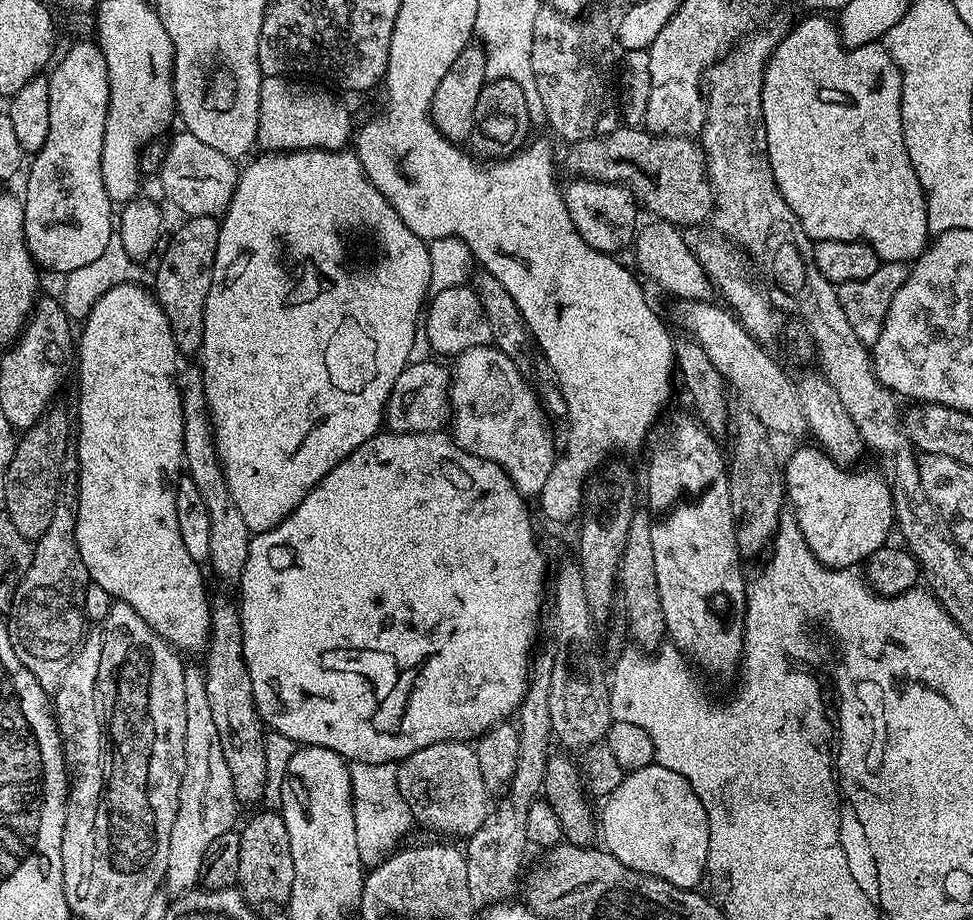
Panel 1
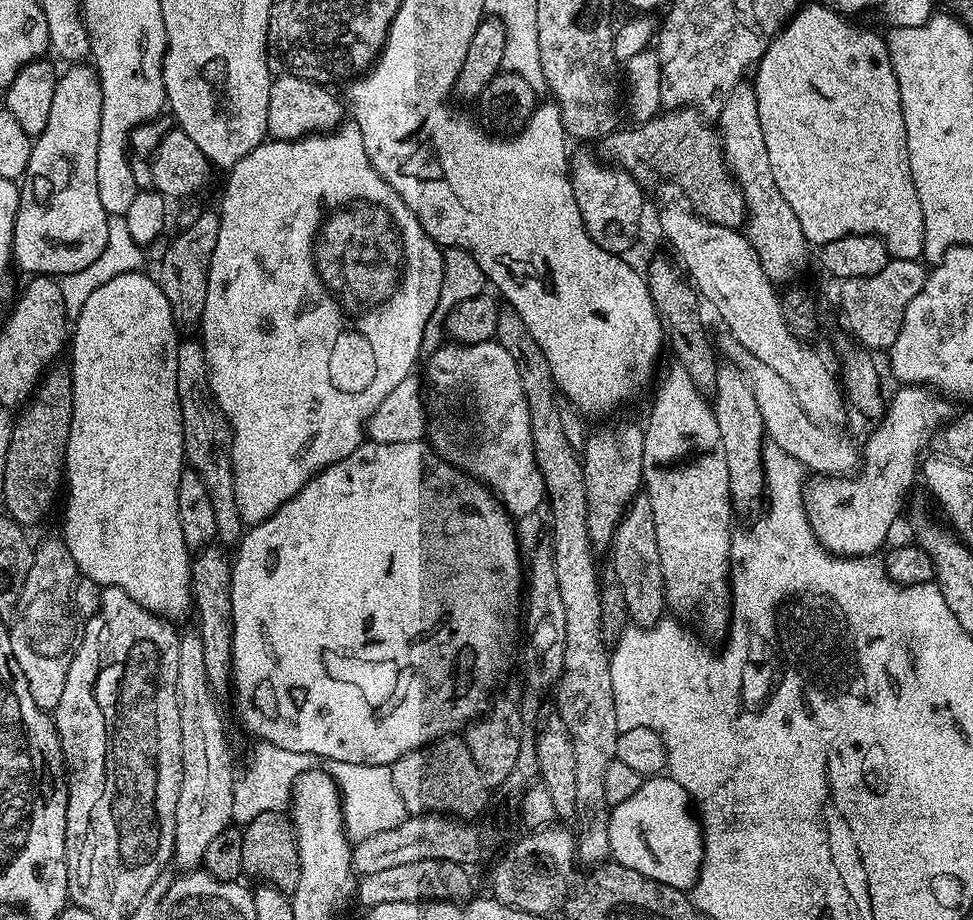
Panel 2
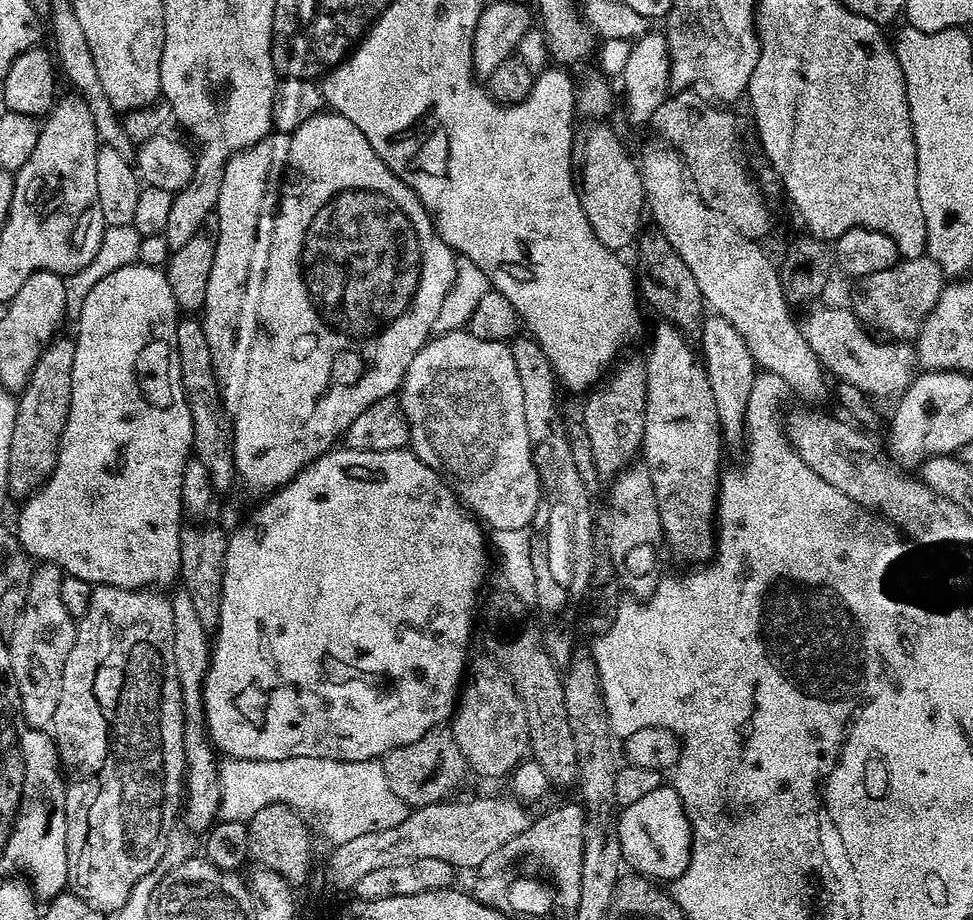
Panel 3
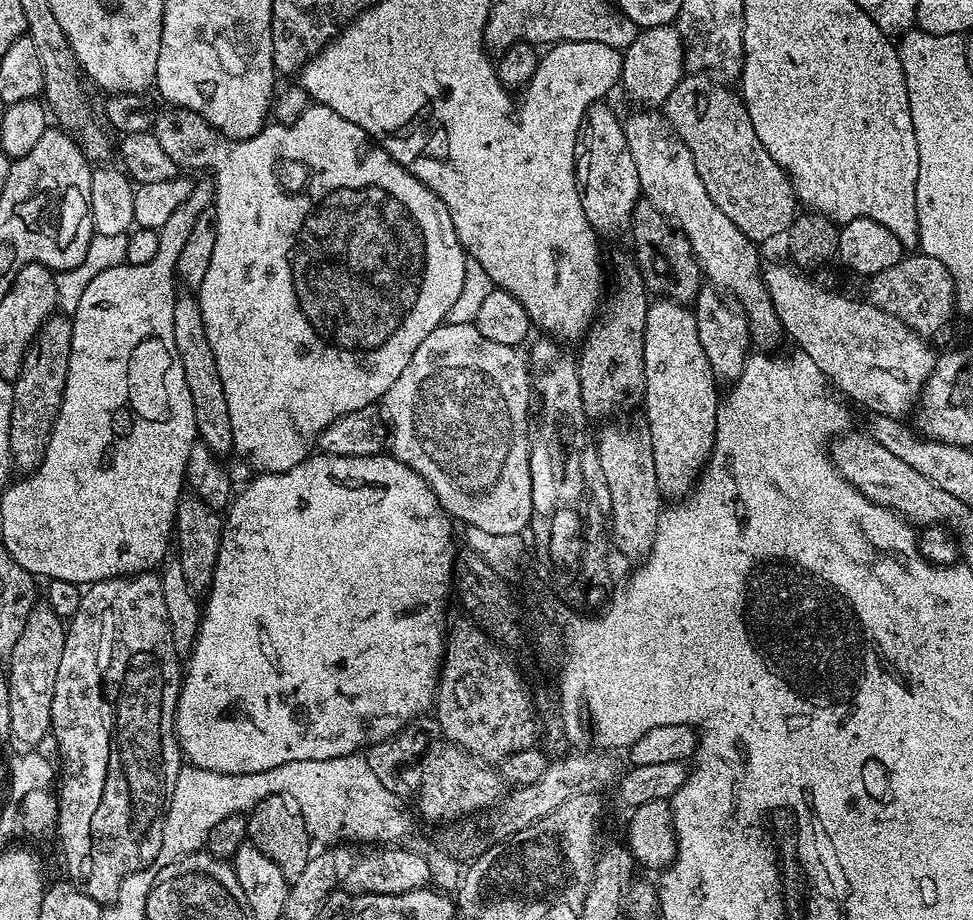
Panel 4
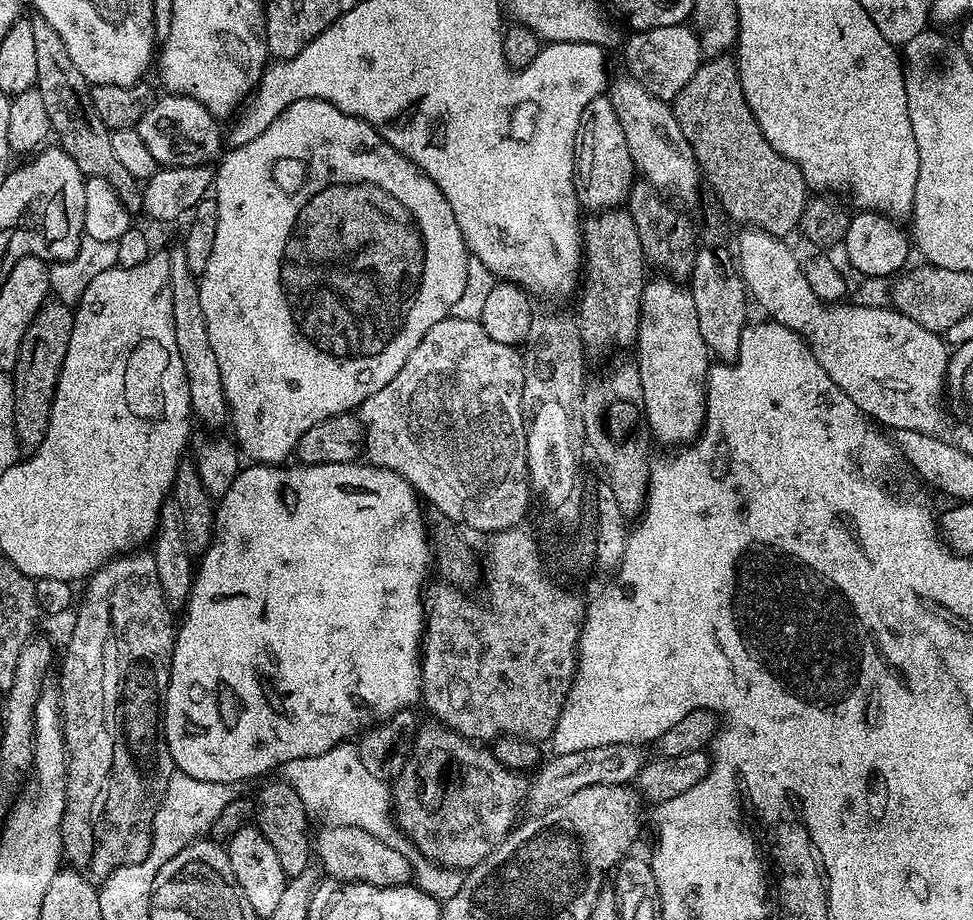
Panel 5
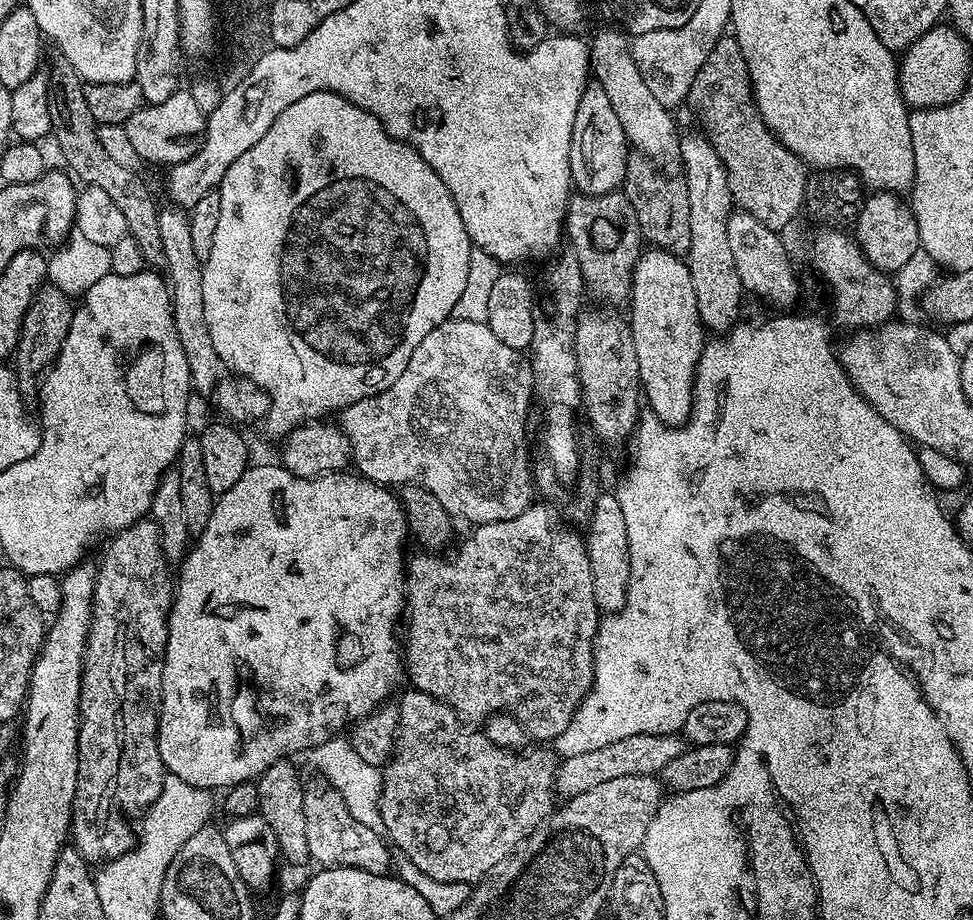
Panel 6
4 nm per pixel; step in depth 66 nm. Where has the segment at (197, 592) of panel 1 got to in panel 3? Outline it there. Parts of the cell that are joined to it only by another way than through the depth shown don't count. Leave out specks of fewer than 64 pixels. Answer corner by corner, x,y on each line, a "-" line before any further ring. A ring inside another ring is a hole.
142,263
122,266
122,270
114,270
114,274
106,274
90,294
86,294
86,302
82,302
82,310
75,317
74,331
74,370
70,382
70,410
66,418
66,426
60,435
60,449
56,455
56,464
52,468
50,478
41,488
37,488
27,500
19,505
20,513
16,516
14,531
24,555
36,562
55,564
67,575
82,578
93,586
109,584
119,588
148,588
164,590
167,584
176,584
180,575
180,516
184,512
182,506
182,470
186,470
186,462
192,452
192,419
190,406
186,402
186,394
182,390
182,370
178,366
178,350
176,349
176,321
178,309
174,302
174,294
170,294
170,282
167,271
160,266
148,266

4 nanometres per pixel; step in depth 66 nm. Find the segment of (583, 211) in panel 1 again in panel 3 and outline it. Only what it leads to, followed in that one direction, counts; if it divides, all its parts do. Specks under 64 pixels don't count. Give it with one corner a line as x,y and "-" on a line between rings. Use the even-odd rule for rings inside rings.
588,122
583,126
585,128
577,127
572,137
572,174
576,182
576,193
580,199
582,210
586,210
586,222
590,222
590,226
594,230
594,238
598,238
598,242
602,242
602,246
606,246
611,252
619,253
620,248
631,249
635,245
638,237
641,235
642,227
640,228
640,215
645,215
646,201
644,198
644,187
642,186
642,178
640,177
640,169
635,159
631,160
628,157
628,152
624,149
622,141
616,137
616,132
612,128
607,128
607,123
604,122

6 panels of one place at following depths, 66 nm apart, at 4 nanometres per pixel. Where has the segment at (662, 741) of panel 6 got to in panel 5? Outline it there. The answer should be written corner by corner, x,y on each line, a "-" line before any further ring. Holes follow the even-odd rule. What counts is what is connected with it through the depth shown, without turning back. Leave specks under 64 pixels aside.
617,742
594,746
590,750
574,750
574,754
553,755
552,760
545,759
538,769
540,777
531,781
528,789
527,807
539,814
566,802
570,794
578,794
578,790
586,790
586,786
599,784
631,785
646,762
646,755
632,742

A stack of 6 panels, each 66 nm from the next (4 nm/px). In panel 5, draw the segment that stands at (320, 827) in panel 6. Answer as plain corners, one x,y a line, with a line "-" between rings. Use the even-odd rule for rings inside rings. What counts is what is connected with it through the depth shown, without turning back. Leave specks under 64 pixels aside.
329,823
329,828
324,828
314,836
314,852
324,863
323,871
329,877
336,880
355,880
357,884
374,884
383,888
397,888
399,884
408,884
412,880
412,866
407,856
398,854
394,846
386,846
386,842
378,842
374,834
366,834
366,830
360,830
358,826

